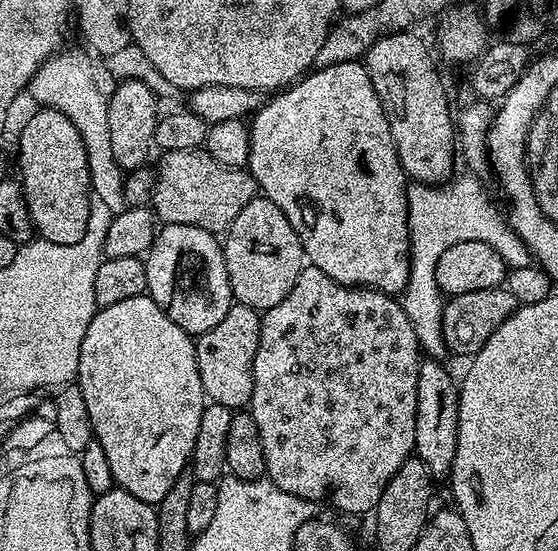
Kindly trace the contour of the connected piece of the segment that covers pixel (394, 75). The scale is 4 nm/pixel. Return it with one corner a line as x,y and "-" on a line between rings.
409,30
386,33
371,44
363,65
381,98
398,160
408,179
439,186
454,173
455,118
426,44

